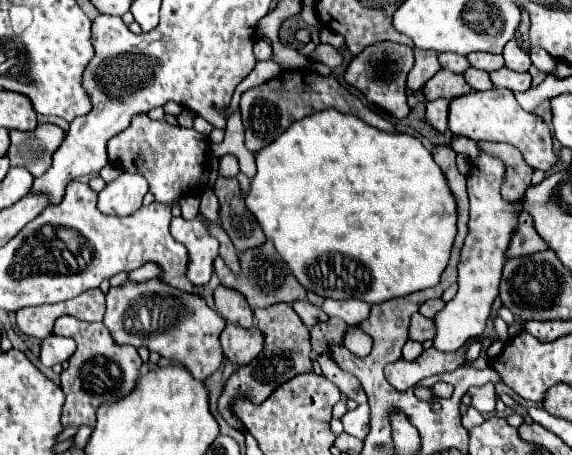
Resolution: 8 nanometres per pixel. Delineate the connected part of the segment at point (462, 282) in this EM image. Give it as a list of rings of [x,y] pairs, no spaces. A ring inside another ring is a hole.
[[[481,152],[477,164],[471,164],[471,170],[467,174],[467,190],[469,190],[469,234],[465,238],[465,244],[461,248],[459,258],[459,290],[451,302],[445,304],[441,312],[433,318],[435,324],[435,348],[453,352],[459,350],[467,338],[477,338],[489,318],[491,304],[499,294],[499,278],[501,268],[505,264],[505,250],[511,238],[511,232],[515,230],[517,212],[521,212],[519,202],[511,204],[501,198],[501,182],[503,182],[503,162],[497,158],[491,158],[489,154]]]

